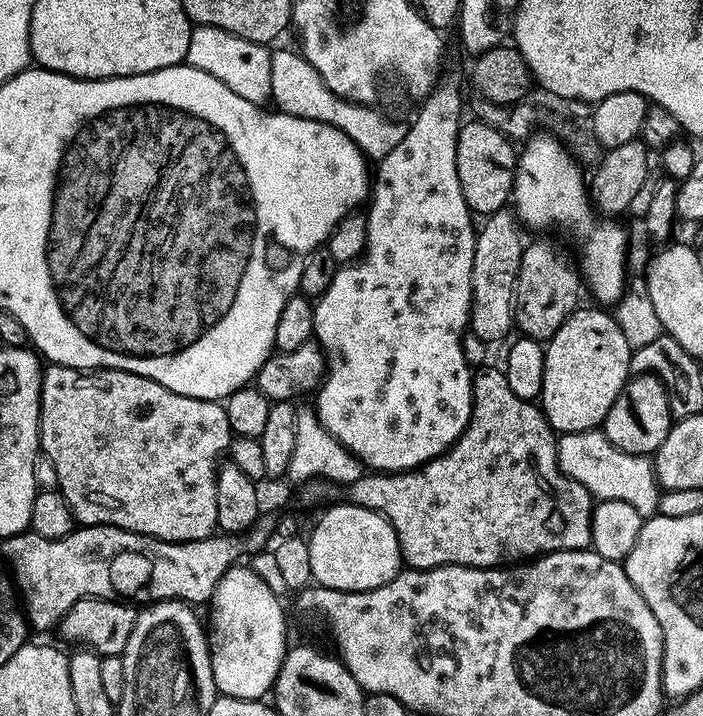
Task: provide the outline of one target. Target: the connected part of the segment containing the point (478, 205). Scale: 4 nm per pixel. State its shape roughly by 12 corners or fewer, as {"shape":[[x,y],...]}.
{"shape":[[479,118],[461,123],[458,182],[487,218],[512,199],[517,149]]}

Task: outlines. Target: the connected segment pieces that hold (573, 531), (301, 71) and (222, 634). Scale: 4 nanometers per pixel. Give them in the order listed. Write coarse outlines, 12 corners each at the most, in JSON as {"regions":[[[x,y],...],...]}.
{"regions":[[[499,367],[470,422],[347,499],[410,568],[588,548],[594,501]],[[275,49],[271,103],[342,130],[369,161],[398,146],[405,125],[353,104],[299,51]],[[249,565],[215,588],[219,695],[273,691],[288,649],[281,599]]]}

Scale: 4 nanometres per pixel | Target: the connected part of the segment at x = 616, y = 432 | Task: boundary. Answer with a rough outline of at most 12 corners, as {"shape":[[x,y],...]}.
{"shape":[[632,376],[602,431],[651,457],[673,423],[657,376]]}

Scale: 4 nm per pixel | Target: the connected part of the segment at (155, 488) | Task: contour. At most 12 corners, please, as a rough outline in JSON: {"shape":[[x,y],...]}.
{"shape":[[49,363],[38,444],[81,525],[216,526],[223,403]]}

